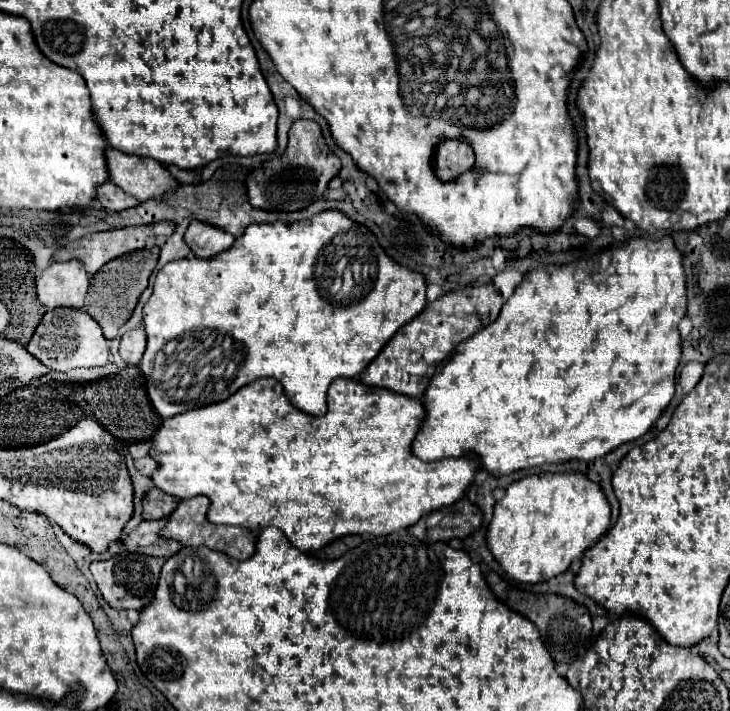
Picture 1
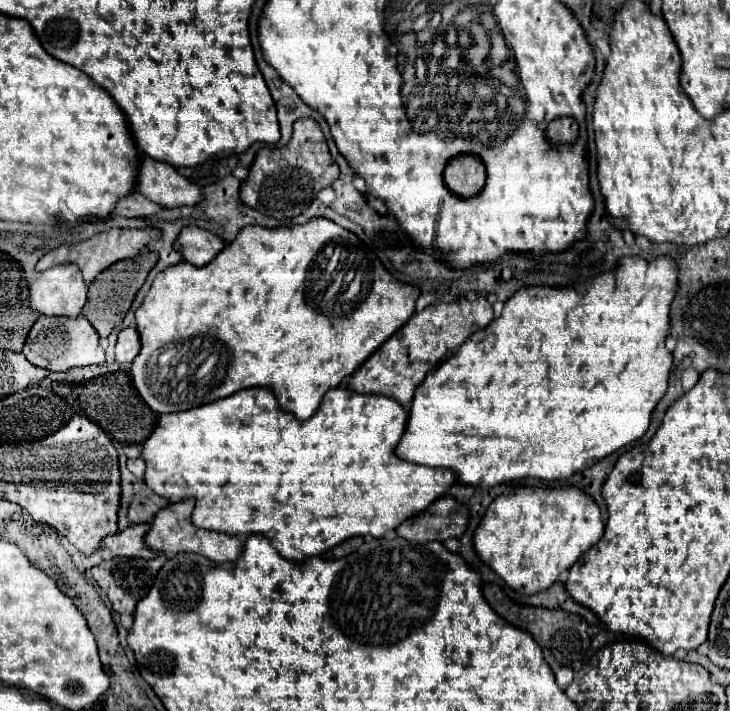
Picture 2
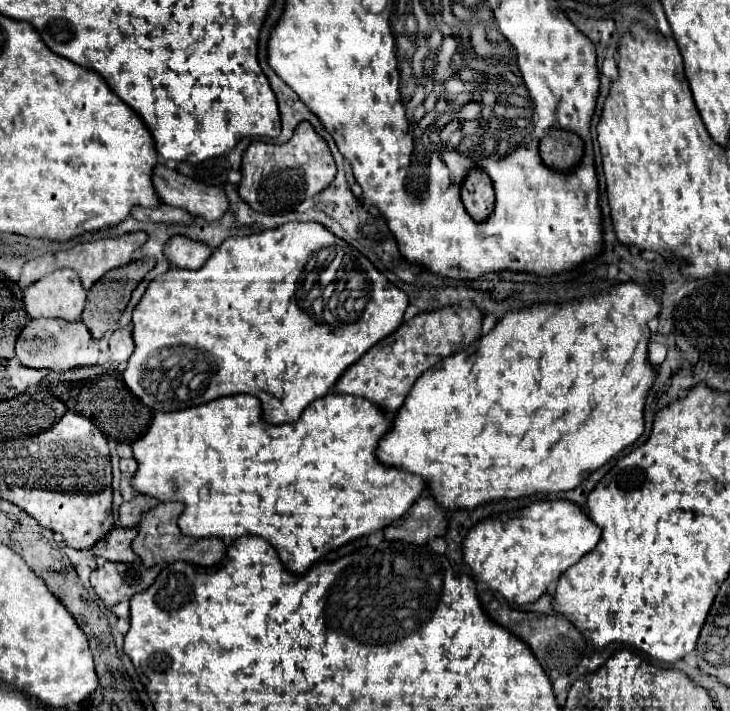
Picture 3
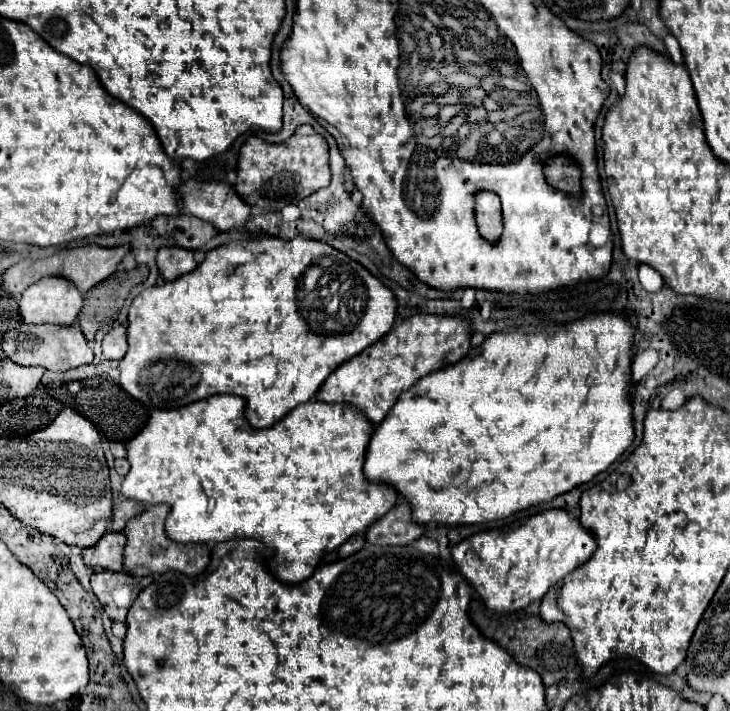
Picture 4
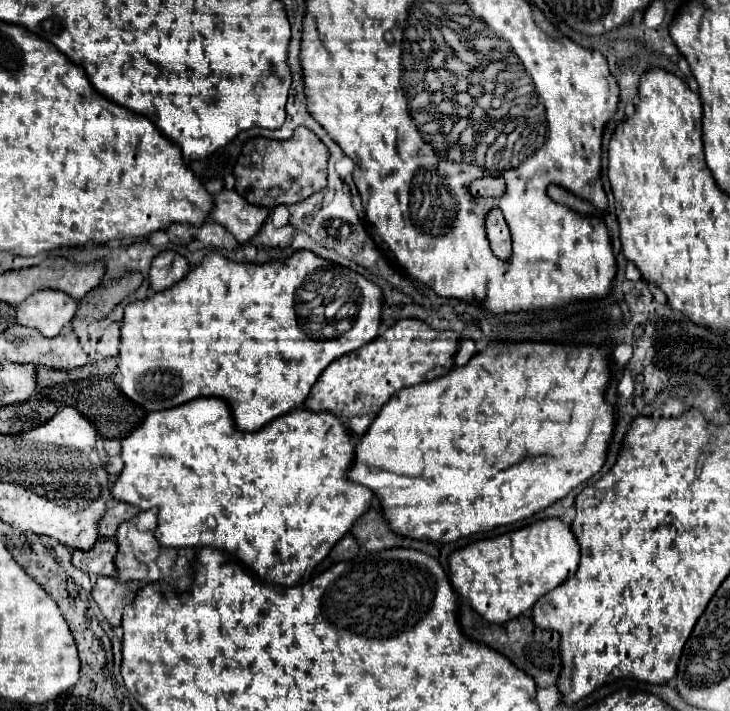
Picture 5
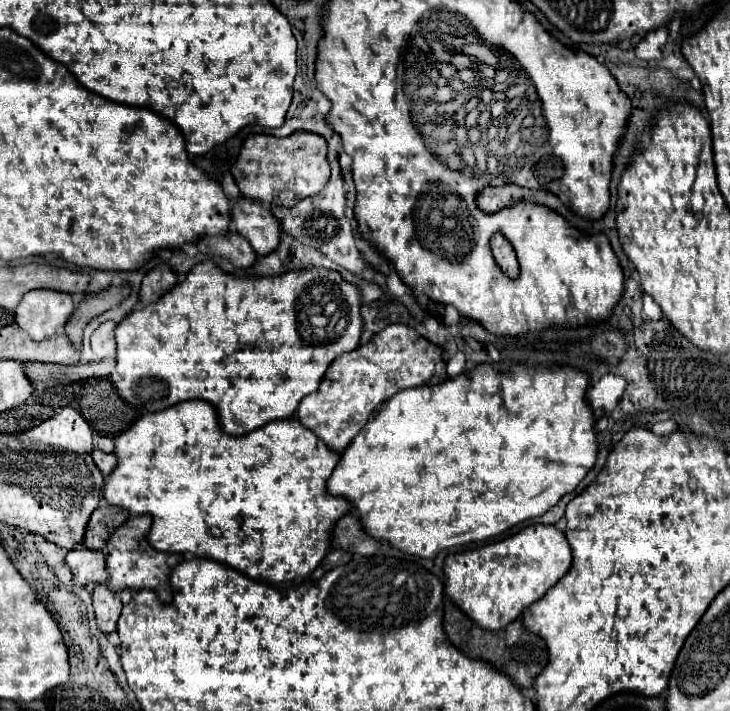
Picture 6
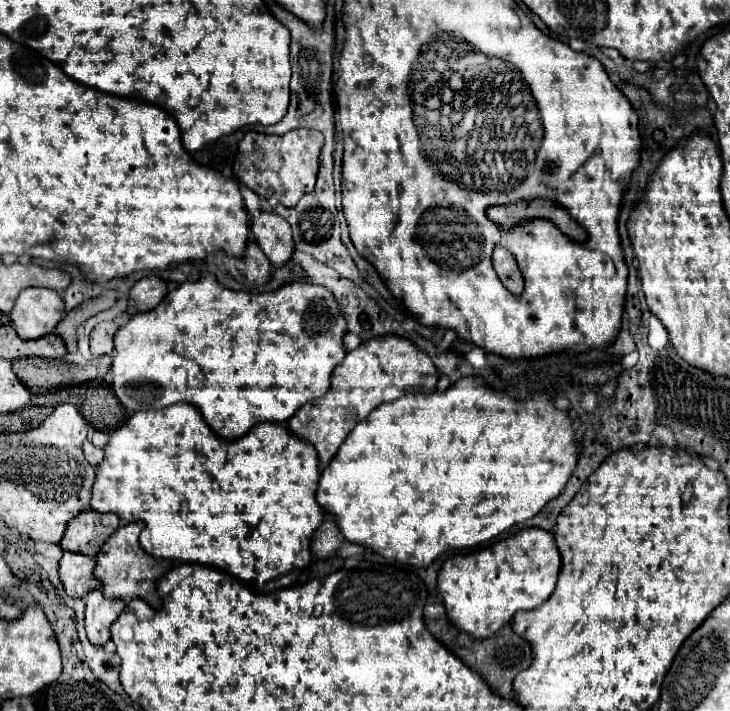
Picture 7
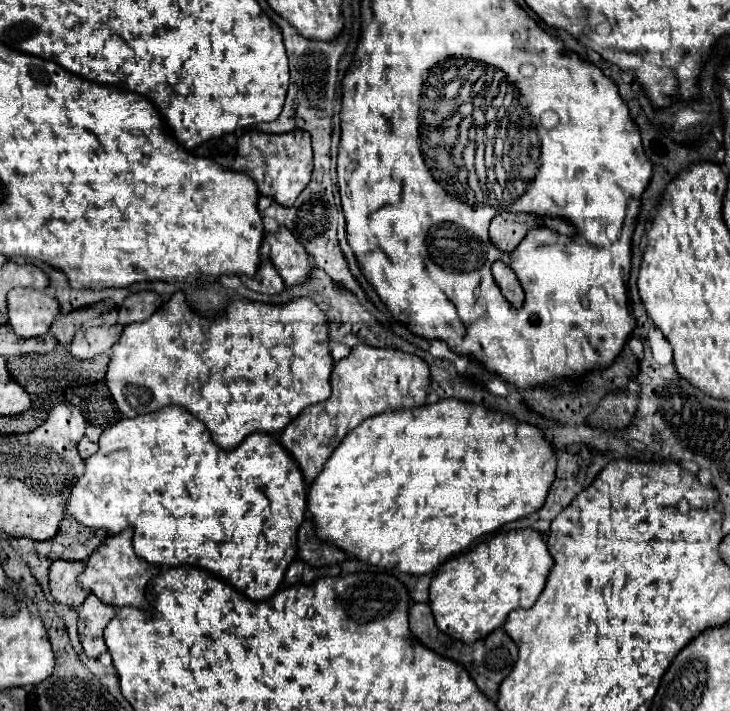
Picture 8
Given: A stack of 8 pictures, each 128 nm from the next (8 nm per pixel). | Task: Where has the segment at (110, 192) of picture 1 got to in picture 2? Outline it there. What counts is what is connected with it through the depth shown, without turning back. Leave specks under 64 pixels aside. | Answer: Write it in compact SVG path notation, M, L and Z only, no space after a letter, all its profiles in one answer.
M134 192L128 198L120 200L116 206L116 214L126 216L126 218L150 218L158 214L164 206L158 206L156 202L150 202L146 196Z

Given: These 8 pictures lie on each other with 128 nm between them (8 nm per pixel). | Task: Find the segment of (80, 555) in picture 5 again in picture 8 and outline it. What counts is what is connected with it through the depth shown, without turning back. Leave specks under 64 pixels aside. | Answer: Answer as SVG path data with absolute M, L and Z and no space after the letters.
M54 560L50 564L50 592L54 600L68 608L78 608L88 598L88 590L80 588L78 576L84 572L84 562Z

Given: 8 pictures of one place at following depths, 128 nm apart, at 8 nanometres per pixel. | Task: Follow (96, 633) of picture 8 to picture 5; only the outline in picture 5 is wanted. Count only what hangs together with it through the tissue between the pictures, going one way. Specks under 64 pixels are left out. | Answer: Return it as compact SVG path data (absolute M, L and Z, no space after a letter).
M98 576L96 584L92 588L92 598L96 600L100 612L110 622L110 626L116 628L116 626L120 626L124 606L136 598L138 590L140 590L138 582L122 584L116 578Z

